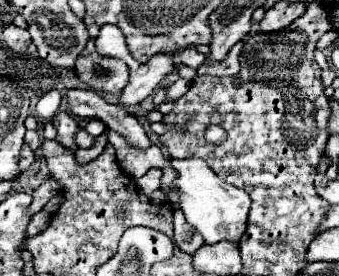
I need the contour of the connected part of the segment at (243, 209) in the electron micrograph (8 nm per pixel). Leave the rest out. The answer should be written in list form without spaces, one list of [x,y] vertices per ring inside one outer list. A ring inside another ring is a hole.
[[[200,158],[170,160],[170,164],[178,172],[178,180],[172,184],[172,188],[176,192],[170,194],[168,198],[180,204],[186,220],[202,234],[204,242],[216,244],[216,242],[228,240],[228,242],[236,244],[242,238],[242,234],[246,232],[248,212],[250,212],[250,196],[244,190],[220,180]]]

